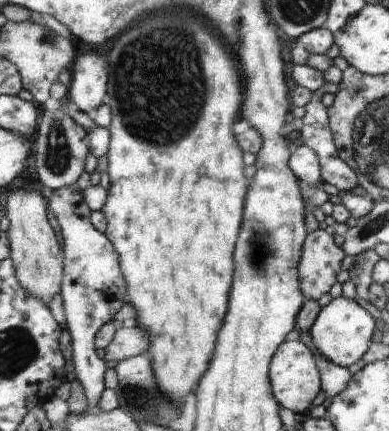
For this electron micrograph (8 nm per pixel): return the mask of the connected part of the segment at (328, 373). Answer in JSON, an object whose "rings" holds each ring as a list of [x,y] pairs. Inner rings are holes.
{"rings":[[[301,331],[296,338],[302,340],[317,358],[318,371],[322,372],[323,398],[329,397],[333,399],[335,395],[339,395],[345,390],[353,377],[348,368],[335,365],[330,359],[325,359],[325,356],[321,355],[319,349],[315,347],[315,343],[313,343],[308,331]]]}

